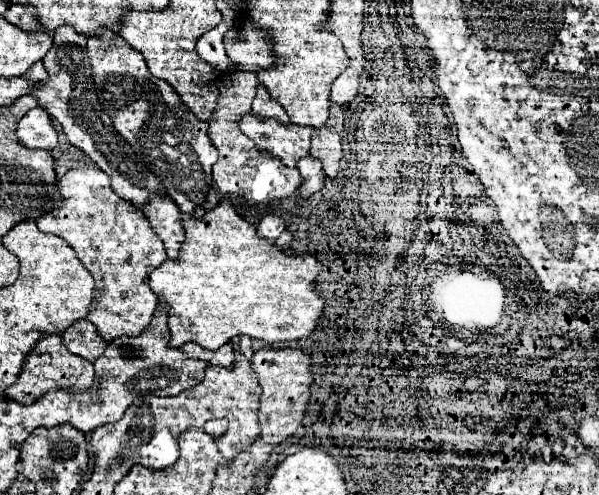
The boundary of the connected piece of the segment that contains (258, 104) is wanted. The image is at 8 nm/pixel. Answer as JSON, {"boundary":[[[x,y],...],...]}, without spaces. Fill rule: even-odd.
{"boundary":[[[261,84],[257,88],[257,96],[253,100],[253,114],[255,116],[265,116],[265,118],[275,118],[281,124],[287,118],[285,112],[283,112],[283,108],[269,96],[269,92],[265,90],[265,86],[261,86]]]}

